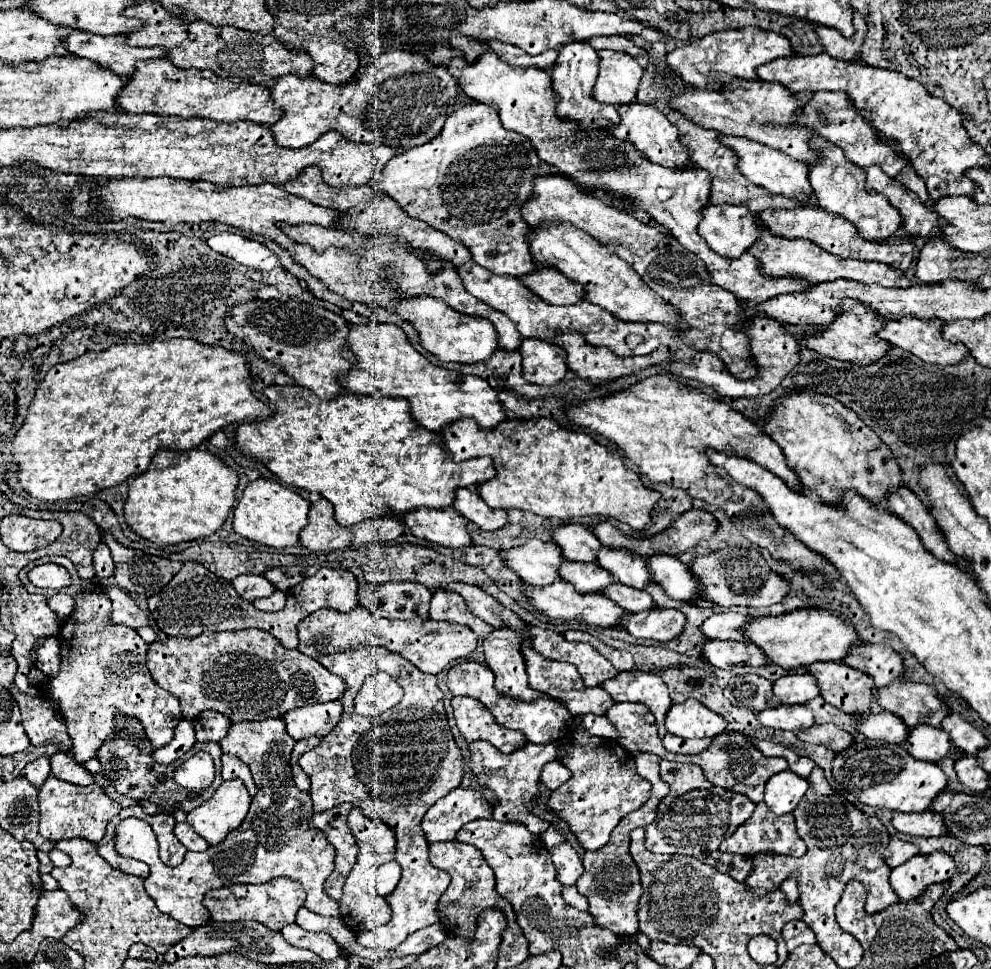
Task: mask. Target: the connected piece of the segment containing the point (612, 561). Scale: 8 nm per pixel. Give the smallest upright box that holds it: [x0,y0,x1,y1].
[596,547,650,589]

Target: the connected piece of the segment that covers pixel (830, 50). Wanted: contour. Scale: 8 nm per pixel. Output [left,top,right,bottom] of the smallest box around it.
[816,11,868,61]

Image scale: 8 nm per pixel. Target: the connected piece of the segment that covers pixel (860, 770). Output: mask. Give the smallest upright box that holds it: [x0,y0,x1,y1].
[832,735,948,813]

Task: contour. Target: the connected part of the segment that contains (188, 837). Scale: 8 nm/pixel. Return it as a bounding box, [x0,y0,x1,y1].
[174,821,208,851]

